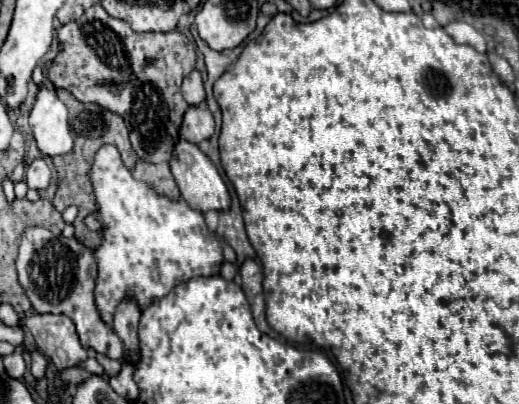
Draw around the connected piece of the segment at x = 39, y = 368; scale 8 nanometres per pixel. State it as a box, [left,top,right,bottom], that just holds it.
[30,351,46,379]

